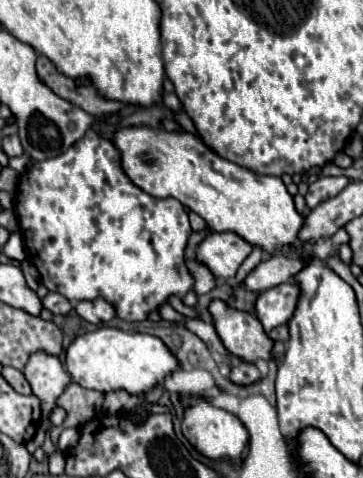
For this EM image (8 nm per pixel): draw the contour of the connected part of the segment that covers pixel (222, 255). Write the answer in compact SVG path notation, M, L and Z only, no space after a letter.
M224 231L224 233L210 233L200 249L198 249L198 259L210 267L214 277L218 281L222 279L232 279L238 271L238 267L244 263L244 259L250 255L252 245L240 235Z

